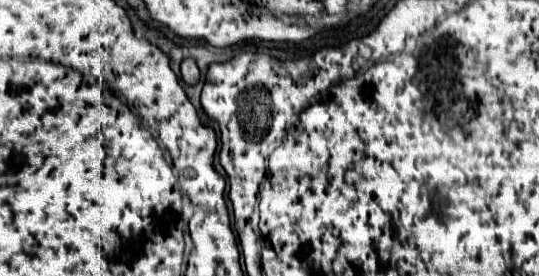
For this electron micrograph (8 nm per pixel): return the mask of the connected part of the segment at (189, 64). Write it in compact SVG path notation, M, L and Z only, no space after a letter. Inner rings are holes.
M186 58L186 60L182 60L180 72L182 72L182 80L184 80L184 84L188 84L188 86L196 86L196 84L198 84L198 80L200 80L200 70L198 70L194 58Z

